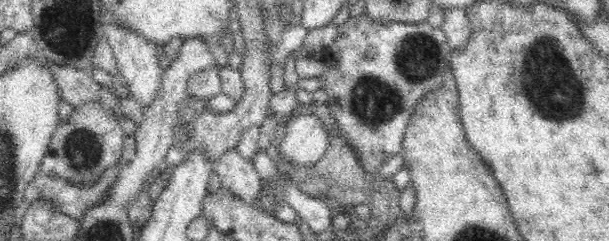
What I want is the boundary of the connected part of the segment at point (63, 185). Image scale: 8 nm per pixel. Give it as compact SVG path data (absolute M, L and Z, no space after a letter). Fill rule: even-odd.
M126 136L123 143L123 160L119 164L116 164L114 168L110 168L107 172L104 172L103 176L95 184L92 184L91 186L82 186L82 184L78 184L76 186L76 184L66 182L66 180L60 180L60 178L44 176L44 174L39 171L34 178L34 181L32 181L32 183L26 188L23 200L26 201L26 205L29 205L28 208L40 200L46 200L54 206L56 211L64 214L64 216L72 218L72 220L80 222L87 209L98 205L98 203L104 199L106 191L108 191L108 189L112 187L112 183L118 179L118 173L120 173L122 167L135 155L135 138L128 138L128 136Z

